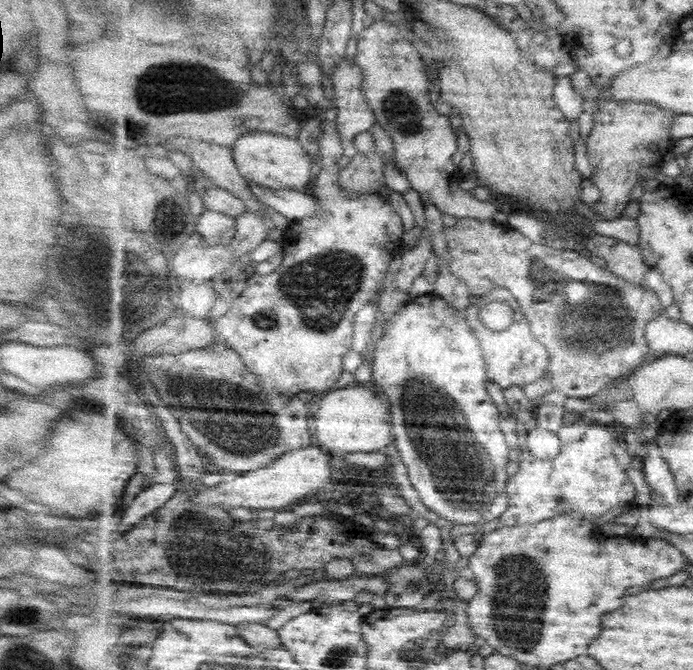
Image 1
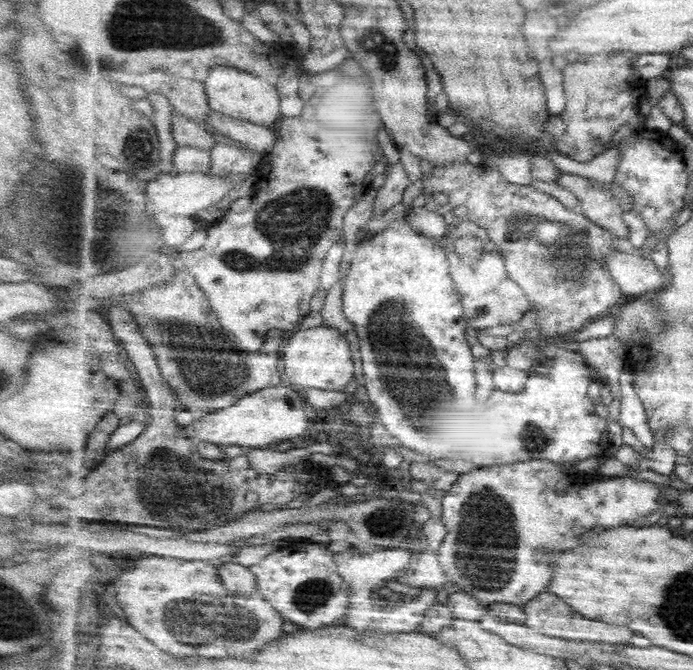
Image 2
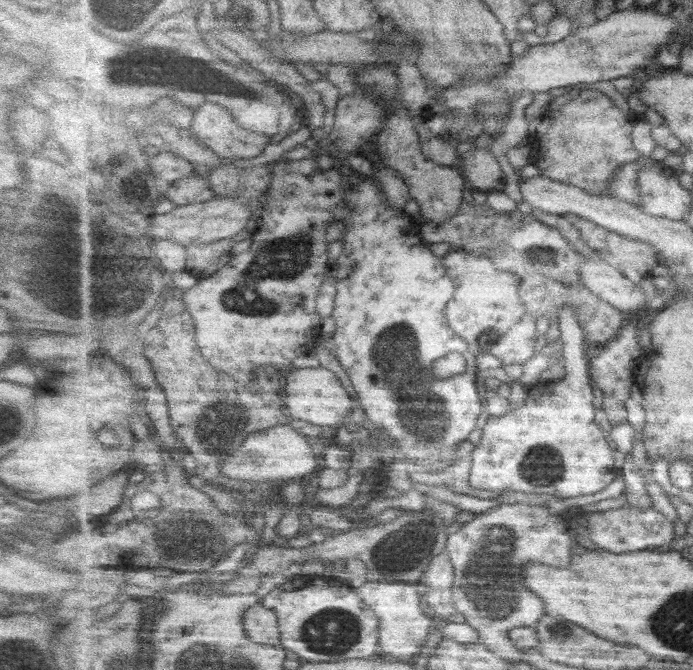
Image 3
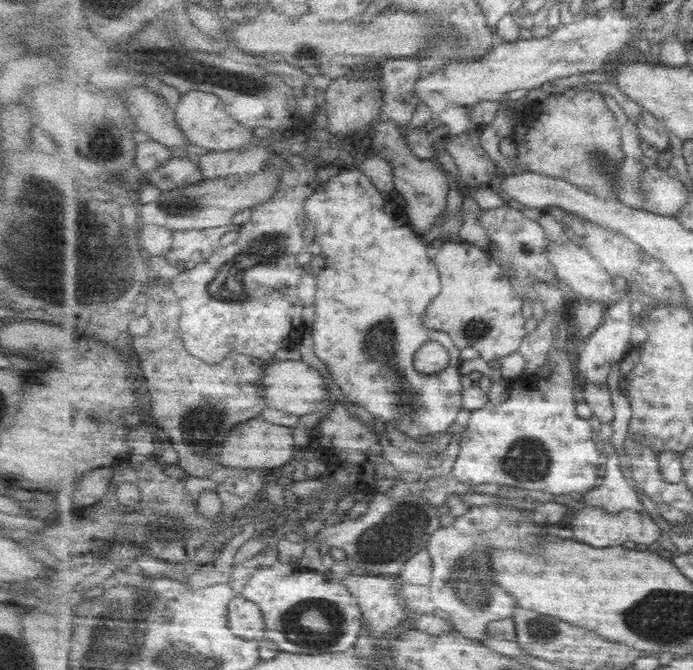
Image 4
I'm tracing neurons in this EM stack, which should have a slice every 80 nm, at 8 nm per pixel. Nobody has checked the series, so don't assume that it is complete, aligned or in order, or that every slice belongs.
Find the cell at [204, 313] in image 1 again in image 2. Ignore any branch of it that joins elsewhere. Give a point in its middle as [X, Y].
[175, 230]

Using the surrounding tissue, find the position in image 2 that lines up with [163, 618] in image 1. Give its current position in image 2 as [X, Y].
[133, 555]

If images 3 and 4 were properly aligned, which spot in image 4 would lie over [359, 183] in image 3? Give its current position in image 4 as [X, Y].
[345, 175]

